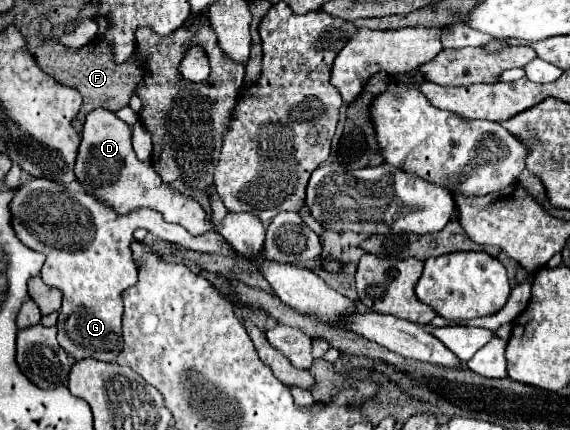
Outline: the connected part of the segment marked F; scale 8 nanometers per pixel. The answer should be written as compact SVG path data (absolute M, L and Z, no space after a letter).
M38 36L26 38L28 46L38 62L38 66L46 72L46 74L54 74L58 82L76 88L82 98L84 104L80 108L80 112L76 114L76 118L72 120L72 126L82 132L82 124L88 112L92 112L94 108L106 108L110 112L118 112L120 108L128 106L130 96L134 94L134 84L138 84L138 80L142 80L142 70L138 68L138 64L134 64L134 58L130 58L130 62L126 64L114 64L112 56L110 56L110 46L102 40L94 40L94 46L82 46L80 50L70 50L62 44L56 42L40 42Z

